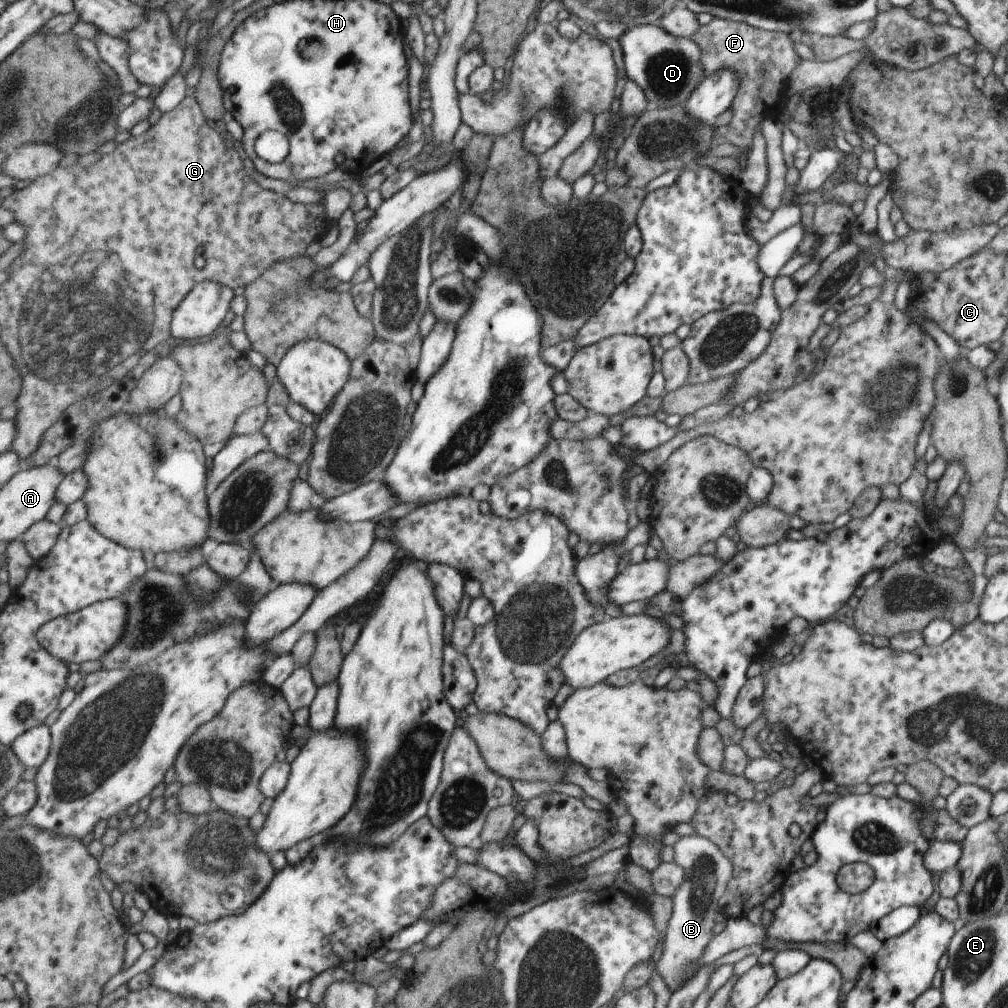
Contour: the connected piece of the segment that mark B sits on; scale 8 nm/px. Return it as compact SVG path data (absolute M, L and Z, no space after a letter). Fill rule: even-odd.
M698 834L683 836L673 849L673 862L683 866L686 880L672 897L673 913L663 942L663 955L657 965L657 973L669 988L670 994L684 986L701 967L699 961L712 937L715 937L712 930L721 919L719 900L732 872L731 862L726 855L711 840Z

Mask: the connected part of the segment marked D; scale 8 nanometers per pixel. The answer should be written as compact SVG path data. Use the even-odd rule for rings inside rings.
M636 25L620 38L627 76L644 91L648 104L654 108L683 106L704 80L701 48L690 37L675 37L659 25Z

